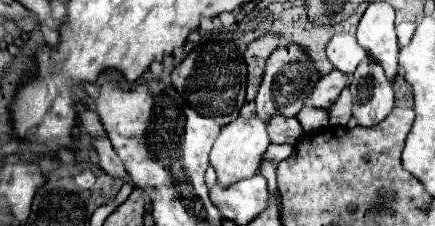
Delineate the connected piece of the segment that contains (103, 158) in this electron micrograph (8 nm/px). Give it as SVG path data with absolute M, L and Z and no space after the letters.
M97 139L97 141L93 141L93 145L95 145L97 153L99 153L101 169L105 169L105 173L107 173L107 175L119 177L123 183L133 185L133 181L129 179L129 175L127 175L127 171L125 171L125 167L123 167L123 163L119 161L117 153L113 151L111 143L109 143L109 141L105 141L105 139Z

